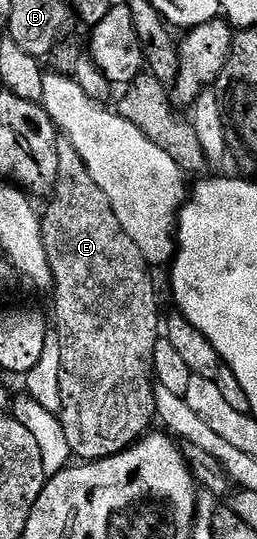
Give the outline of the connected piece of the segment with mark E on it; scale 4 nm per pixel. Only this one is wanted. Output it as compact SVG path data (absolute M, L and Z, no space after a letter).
M60 137L57 144L57 184L50 195L51 203L47 211L42 211L43 219L43 243L45 244L45 256L51 269L51 280L53 283L53 295L55 294L55 320L53 316L53 330L57 335L63 351L61 352L61 421L65 428L65 436L69 440L69 448L72 455L80 461L95 461L108 458L114 454L120 454L129 446L134 446L140 438L144 437L152 429L151 421L156 421L155 413L155 369L153 368L153 348L157 348L161 337L161 318L159 322L159 294L155 291L155 282L151 279L153 273L145 257L141 254L137 245L133 244L132 237L121 228L109 199L97 186L96 181L89 174L84 160L78 155L76 148L66 137Z

